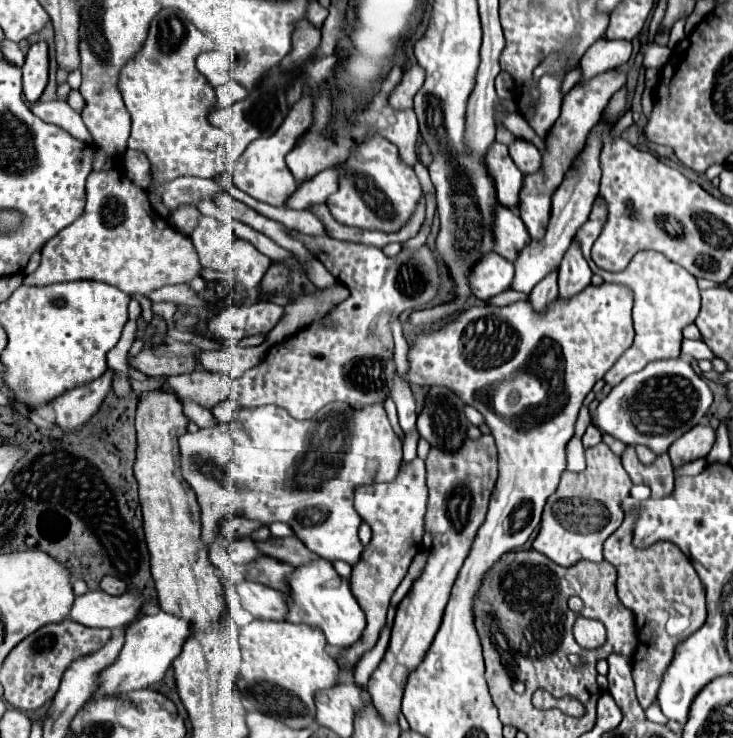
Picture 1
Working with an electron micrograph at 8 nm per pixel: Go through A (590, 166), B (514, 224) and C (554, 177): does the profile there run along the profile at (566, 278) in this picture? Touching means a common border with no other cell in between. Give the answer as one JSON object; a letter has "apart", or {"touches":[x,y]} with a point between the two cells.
{"A":{"touches":[563,255]},"B":"apart","C":"apart"}

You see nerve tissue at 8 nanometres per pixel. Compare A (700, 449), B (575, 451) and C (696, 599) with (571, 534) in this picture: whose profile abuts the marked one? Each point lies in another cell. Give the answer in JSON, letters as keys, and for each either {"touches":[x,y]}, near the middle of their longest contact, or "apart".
{"A":"apart","B":{"touches":[584,468]},"C":{"touches":[610,535]}}

